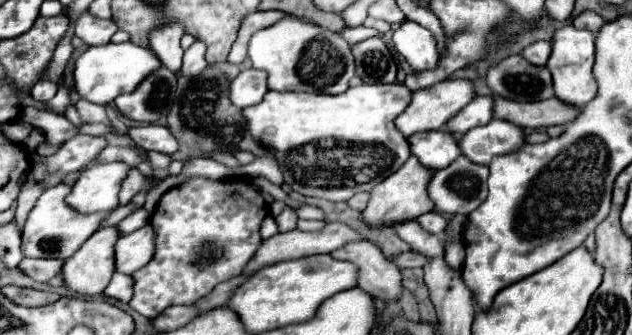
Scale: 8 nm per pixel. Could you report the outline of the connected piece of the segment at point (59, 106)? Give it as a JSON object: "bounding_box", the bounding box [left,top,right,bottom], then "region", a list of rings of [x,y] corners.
{"bounding_box":[48,84,70,114],"region":[[[60,84],[60,88],[58,88],[58,94],[56,94],[52,100],[48,100],[48,104],[52,106],[52,112],[64,114],[66,106],[70,104],[70,98],[68,98],[68,92],[66,92],[66,88],[64,88],[62,84]]]}

